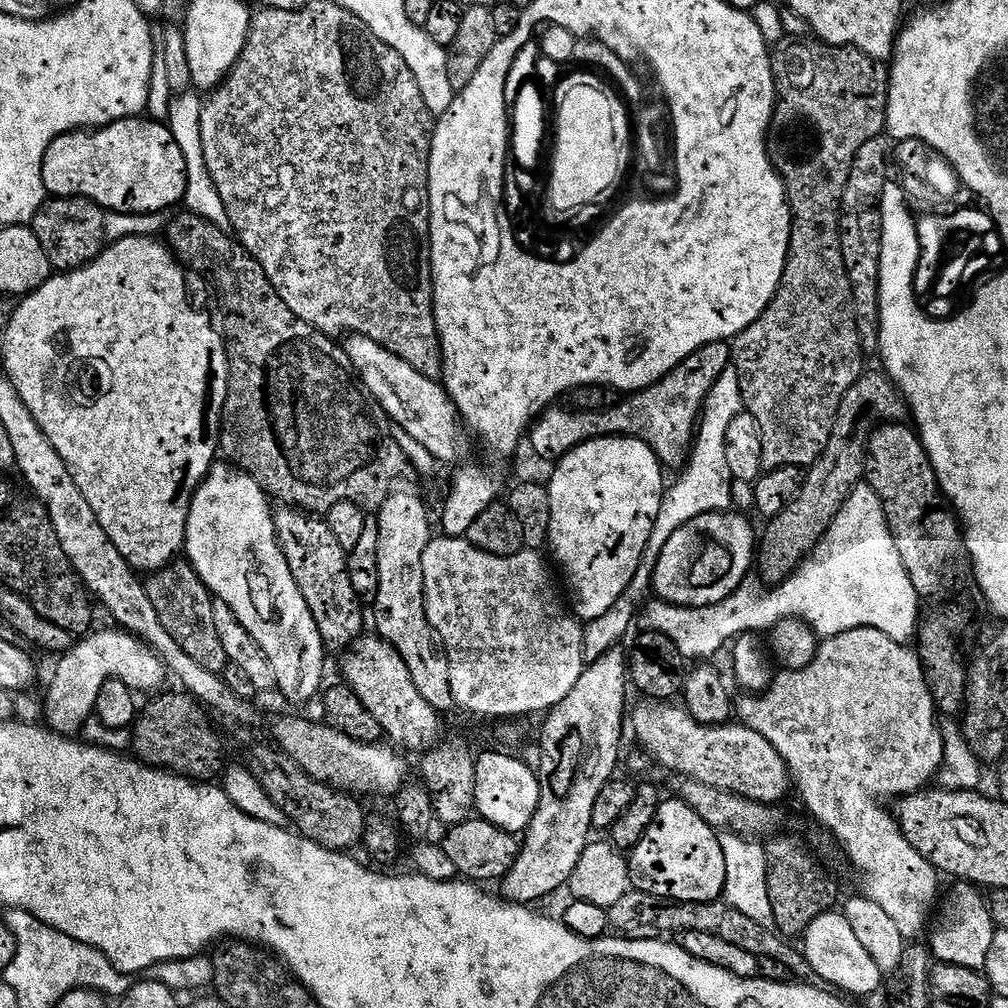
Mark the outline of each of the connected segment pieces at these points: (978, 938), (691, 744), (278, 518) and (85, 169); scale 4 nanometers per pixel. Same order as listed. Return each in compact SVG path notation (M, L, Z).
M958 882L954 886L948 892L950 902L944 908L936 938L928 939L929 948L939 963L983 971L990 946L993 945L993 934L996 931L991 905L985 896L983 898L979 893L981 891L975 885Z
M668 702L640 703L631 709L630 728L636 731L637 745L659 767L762 804L779 805L792 789L788 764L762 734L739 722L699 724L687 708L672 708L676 706Z
M284 506L275 513L274 519L280 544L284 547L288 565L294 574L294 582L298 582L298 590L302 590L302 596L306 598L306 604L314 614L314 622L318 622L325 649L329 653L343 653L365 631L364 612L360 609L362 604L348 573L349 553L338 542L327 519L319 515Z
M133 118L131 120L119 120L113 124L107 124L104 128L68 132L66 135L60 136L52 143L50 150L46 150L46 158L42 166L42 178L44 179L45 193L47 193L49 197L83 198L92 200L108 212L127 212L130 215L150 215L155 212L167 213L176 203L179 205L181 201L183 201L187 186L187 168L186 160L182 156L182 151L180 151L178 143L175 141L174 134L171 133L167 123L151 118Z

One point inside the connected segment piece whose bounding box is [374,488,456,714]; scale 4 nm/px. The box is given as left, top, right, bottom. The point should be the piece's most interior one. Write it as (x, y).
(404, 523)

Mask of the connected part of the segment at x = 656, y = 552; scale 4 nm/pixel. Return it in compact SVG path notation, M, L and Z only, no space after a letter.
M729 366L722 370L718 382L710 386L710 394L704 400L702 415L698 421L698 431L695 433L694 447L687 459L686 467L680 481L665 491L661 502L661 510L654 522L653 533L650 534L649 544L645 548L645 554L638 566L637 573L625 590L623 596L614 602L610 610L600 618L594 618L587 622L588 631L588 660L596 663L607 651L617 647L620 639L631 630L632 624L637 623L642 609L649 603L653 595L654 587L652 579L656 574L656 563L674 530L686 526L694 518L711 512L726 512L733 507L732 475L730 466L726 466L726 430L730 430L730 422L745 411L742 398L742 386L735 367Z

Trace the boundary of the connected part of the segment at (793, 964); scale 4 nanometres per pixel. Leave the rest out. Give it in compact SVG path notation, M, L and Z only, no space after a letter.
M630 890L610 909L610 924L613 929L621 928L621 933L628 934L638 927L656 927L660 934L676 932L683 934L702 930L706 934L714 934L714 938L722 938L726 942L734 942L741 950L759 956L760 959L770 959L781 962L782 965L790 968L793 977L803 984L808 984L814 989L823 992L833 991L833 986L824 980L822 976L814 971L803 951L788 944L783 935L775 929L764 927L746 918L746 914L734 910L723 899L711 900L708 904L695 904L694 902L680 902L679 900L663 900L660 896L651 896L645 892Z

